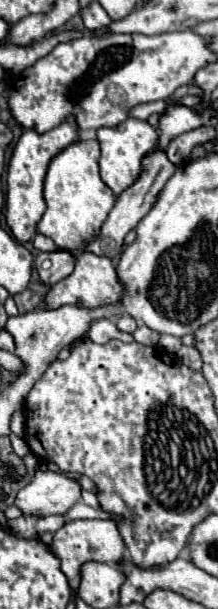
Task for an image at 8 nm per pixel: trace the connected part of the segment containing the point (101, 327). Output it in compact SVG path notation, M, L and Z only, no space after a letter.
M97 320L95 324L91 324L89 326L89 330L81 336L81 338L77 338L77 342L79 340L91 340L91 342L95 342L95 344L105 344L105 342L109 342L109 340L113 340L113 338L117 338L117 340L121 340L121 342L133 342L133 336L131 334L123 334L123 332L119 332L117 330L117 326L111 322L111 320Z

